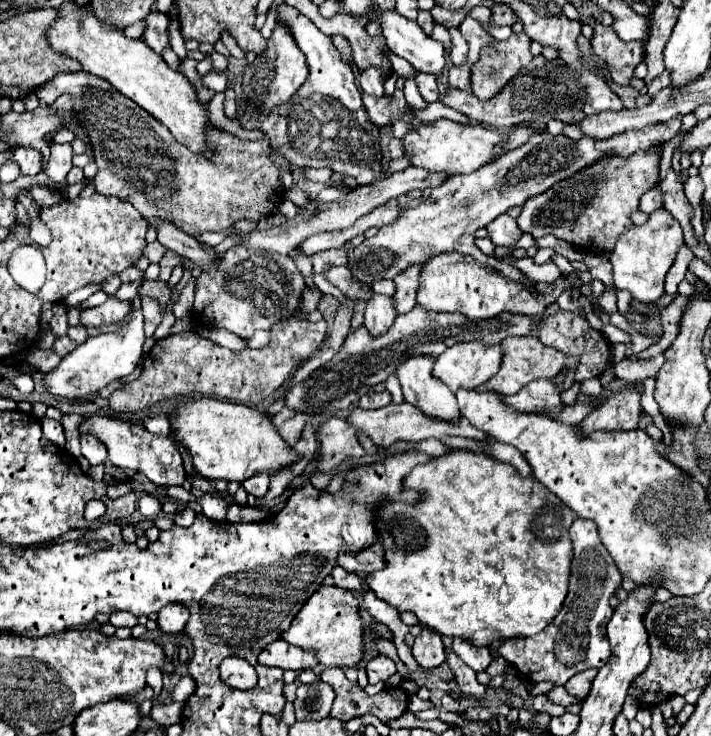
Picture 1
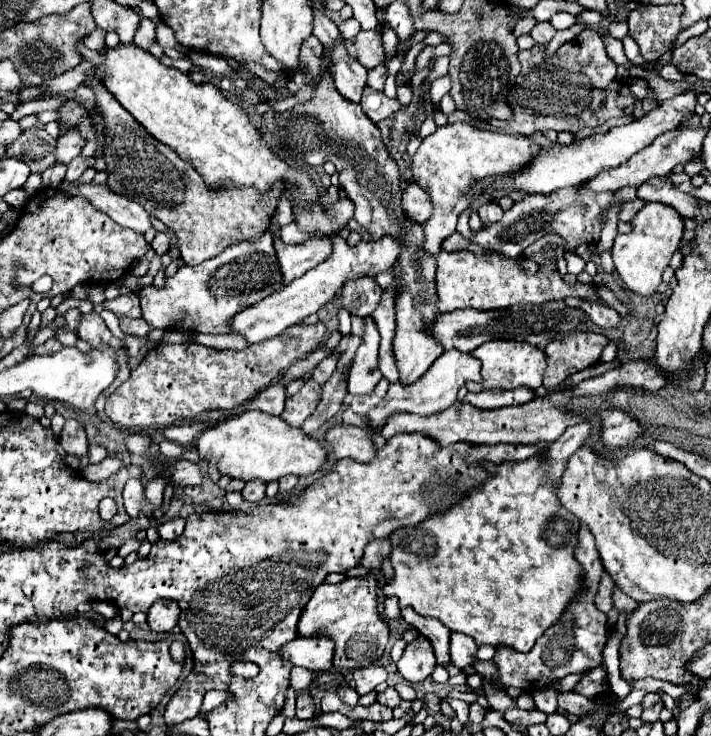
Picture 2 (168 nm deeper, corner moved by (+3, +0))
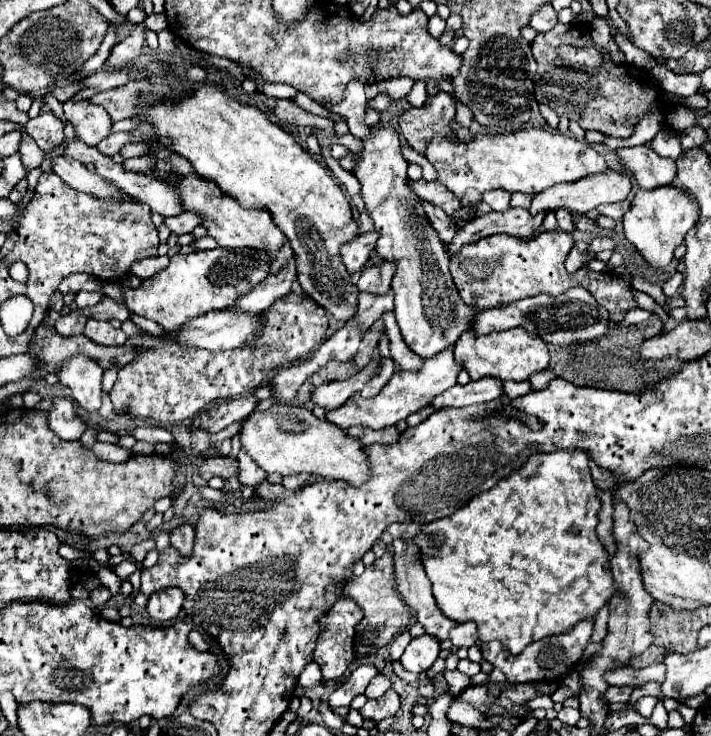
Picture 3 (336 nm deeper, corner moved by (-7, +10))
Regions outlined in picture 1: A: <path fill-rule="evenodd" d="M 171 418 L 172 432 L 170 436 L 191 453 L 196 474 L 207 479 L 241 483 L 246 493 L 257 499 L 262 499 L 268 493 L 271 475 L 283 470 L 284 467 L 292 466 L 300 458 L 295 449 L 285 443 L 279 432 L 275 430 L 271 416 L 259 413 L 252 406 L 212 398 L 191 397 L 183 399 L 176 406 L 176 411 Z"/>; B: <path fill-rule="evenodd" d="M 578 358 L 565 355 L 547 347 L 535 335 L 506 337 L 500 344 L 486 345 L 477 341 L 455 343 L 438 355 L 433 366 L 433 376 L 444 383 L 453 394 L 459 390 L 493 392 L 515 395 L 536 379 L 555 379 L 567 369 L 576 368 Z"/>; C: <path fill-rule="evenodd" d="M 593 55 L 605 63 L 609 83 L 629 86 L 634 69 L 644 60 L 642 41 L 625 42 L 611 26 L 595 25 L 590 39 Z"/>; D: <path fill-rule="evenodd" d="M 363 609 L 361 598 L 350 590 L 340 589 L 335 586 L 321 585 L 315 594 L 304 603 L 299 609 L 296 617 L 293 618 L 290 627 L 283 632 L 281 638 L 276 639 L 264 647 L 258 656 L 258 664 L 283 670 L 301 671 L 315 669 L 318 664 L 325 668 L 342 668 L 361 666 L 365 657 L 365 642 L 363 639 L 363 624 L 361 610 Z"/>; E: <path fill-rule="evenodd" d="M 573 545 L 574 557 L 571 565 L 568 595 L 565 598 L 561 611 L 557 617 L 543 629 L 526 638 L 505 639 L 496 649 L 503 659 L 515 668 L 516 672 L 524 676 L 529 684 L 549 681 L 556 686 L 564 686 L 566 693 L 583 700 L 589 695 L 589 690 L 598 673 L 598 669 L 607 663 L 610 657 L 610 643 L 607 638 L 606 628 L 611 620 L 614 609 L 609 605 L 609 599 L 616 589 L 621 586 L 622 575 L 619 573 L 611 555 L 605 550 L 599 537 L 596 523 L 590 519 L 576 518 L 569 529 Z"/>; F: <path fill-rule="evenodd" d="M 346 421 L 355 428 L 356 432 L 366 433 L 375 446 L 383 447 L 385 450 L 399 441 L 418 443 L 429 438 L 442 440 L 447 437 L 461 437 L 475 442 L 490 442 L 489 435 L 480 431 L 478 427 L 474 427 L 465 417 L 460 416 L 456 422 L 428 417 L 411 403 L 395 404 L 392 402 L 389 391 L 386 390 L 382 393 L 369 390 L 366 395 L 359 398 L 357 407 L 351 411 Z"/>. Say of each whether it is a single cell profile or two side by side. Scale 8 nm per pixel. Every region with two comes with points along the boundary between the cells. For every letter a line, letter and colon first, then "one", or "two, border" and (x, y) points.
A: two, border (269, 476), (266, 473), (252, 474), (242, 483)
B: two, border (501, 345), (501, 364), (496, 373), (482, 382), (476, 389)
C: one
D: two, border (279, 638), (300, 648), (311, 650), (316, 655), (319, 663)
E: two, border (597, 670), (594, 667), (581, 670), (563, 685)
F: two, border (391, 401), (389, 404), (373, 409), (363, 409), (357, 406)

